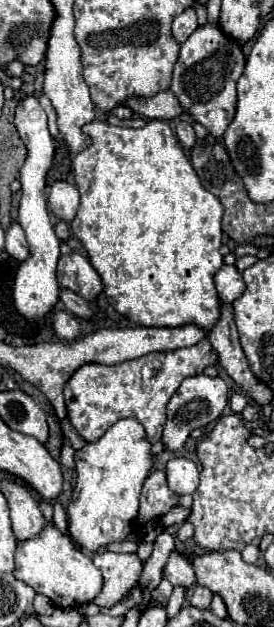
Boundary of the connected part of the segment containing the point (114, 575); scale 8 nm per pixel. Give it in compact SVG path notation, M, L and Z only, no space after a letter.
M108 550L94 556L94 566L100 568L104 576L104 586L92 600L100 608L116 606L138 584L142 572L142 562L136 554L114 554Z

